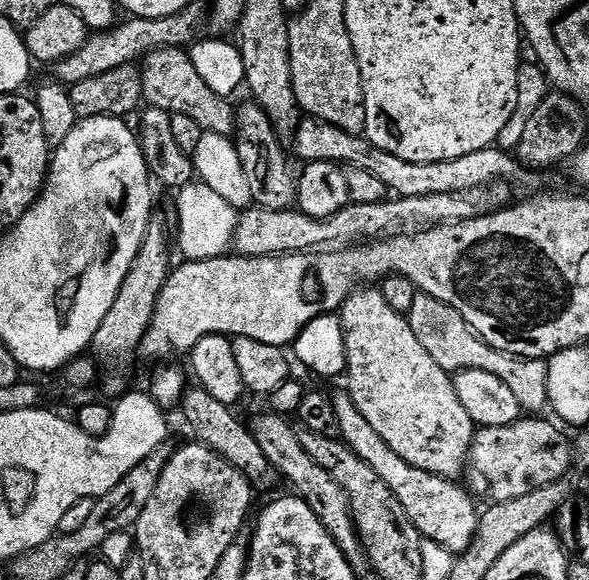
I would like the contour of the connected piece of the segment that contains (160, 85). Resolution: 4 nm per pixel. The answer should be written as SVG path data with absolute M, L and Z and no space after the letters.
M158 49L149 53L140 69L144 88L143 100L153 109L186 115L198 123L205 133L229 136L236 128L236 110L227 97L218 95L206 85L191 62L191 55L184 49Z

